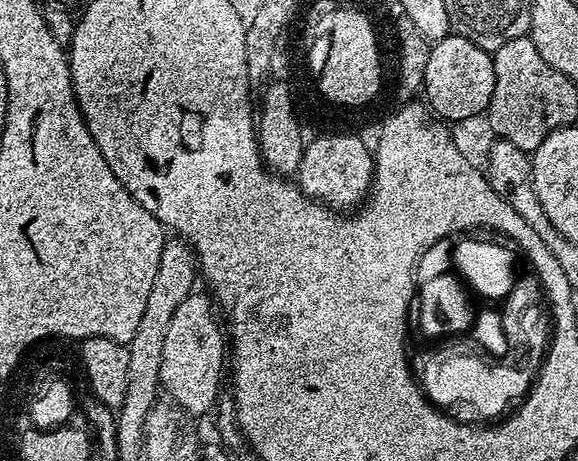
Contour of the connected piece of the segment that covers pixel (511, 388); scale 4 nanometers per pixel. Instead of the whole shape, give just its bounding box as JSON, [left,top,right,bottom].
[420,344,532,416]

